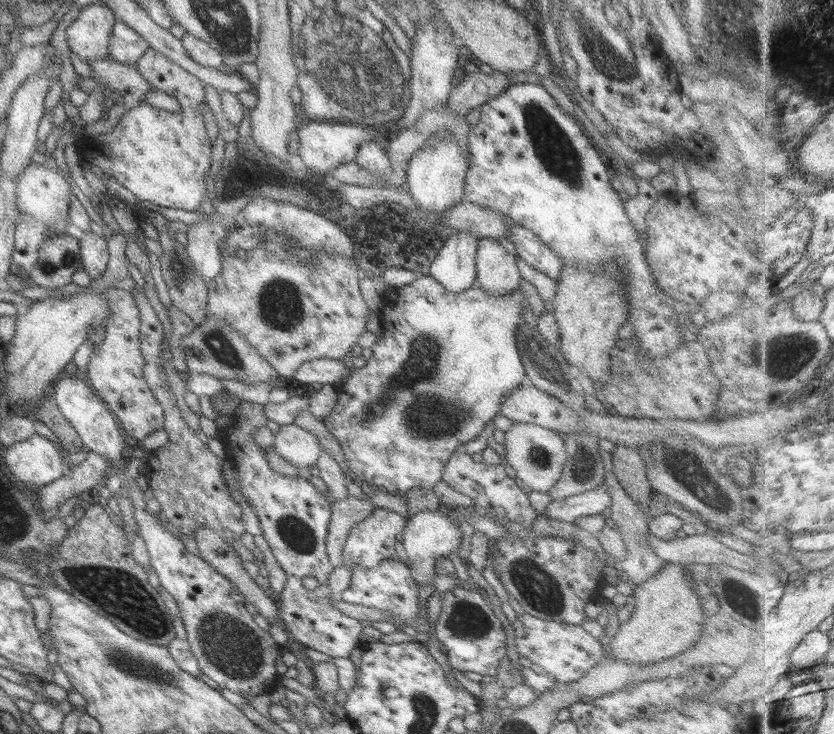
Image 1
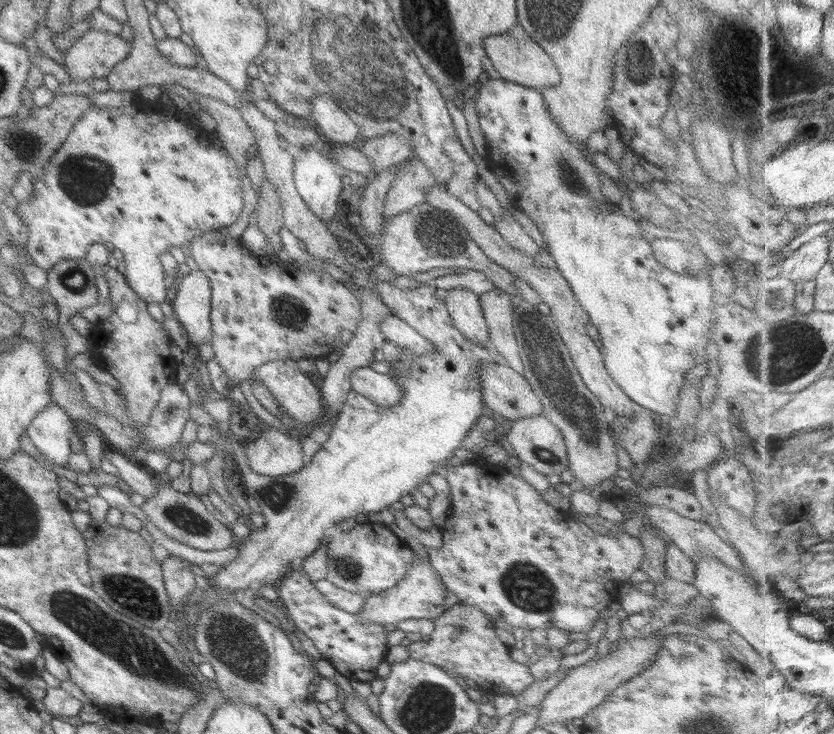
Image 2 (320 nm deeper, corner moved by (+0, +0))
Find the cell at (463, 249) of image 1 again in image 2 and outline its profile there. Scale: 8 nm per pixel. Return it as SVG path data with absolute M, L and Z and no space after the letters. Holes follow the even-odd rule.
M452 288L446 291L443 303L453 326L465 340L489 347L488 328L478 295L461 288Z

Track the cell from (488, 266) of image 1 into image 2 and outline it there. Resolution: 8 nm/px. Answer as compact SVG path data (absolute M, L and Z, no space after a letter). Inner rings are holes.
M499 288L478 295L482 315L488 328L489 347L495 348L505 364L523 375L523 365L512 329L510 295Z

